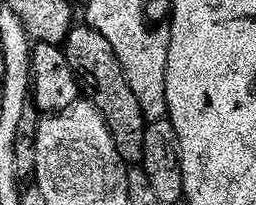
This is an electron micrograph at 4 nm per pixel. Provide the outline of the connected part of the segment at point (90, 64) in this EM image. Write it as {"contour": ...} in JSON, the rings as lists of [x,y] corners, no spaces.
{"contour":[[[75,26],[63,45],[67,62],[71,62],[71,70],[75,78],[81,81],[82,93],[89,103],[101,111],[105,119],[104,131],[111,134],[113,148],[119,150],[119,158],[123,158],[126,166],[137,166],[143,158],[143,142],[147,121],[143,110],[139,110],[139,102],[131,86],[127,86],[127,78],[123,74],[123,66],[119,58],[115,58],[115,50],[111,50],[111,42],[99,34],[98,30],[88,26]]]}

